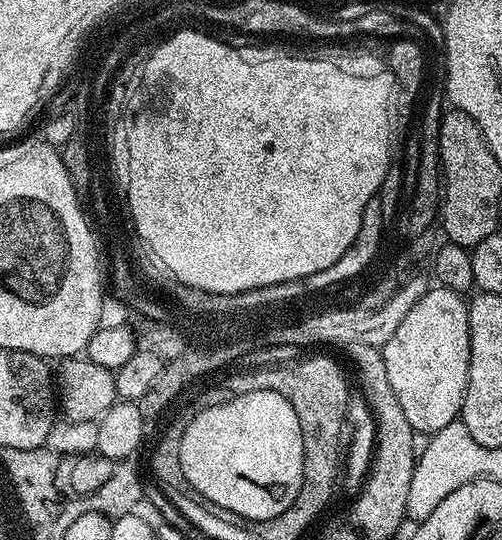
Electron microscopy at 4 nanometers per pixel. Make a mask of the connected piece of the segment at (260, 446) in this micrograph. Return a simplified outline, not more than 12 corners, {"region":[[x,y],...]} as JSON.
{"region":[[291,401],[198,411],[179,461],[217,507],[279,517],[305,484]]}

